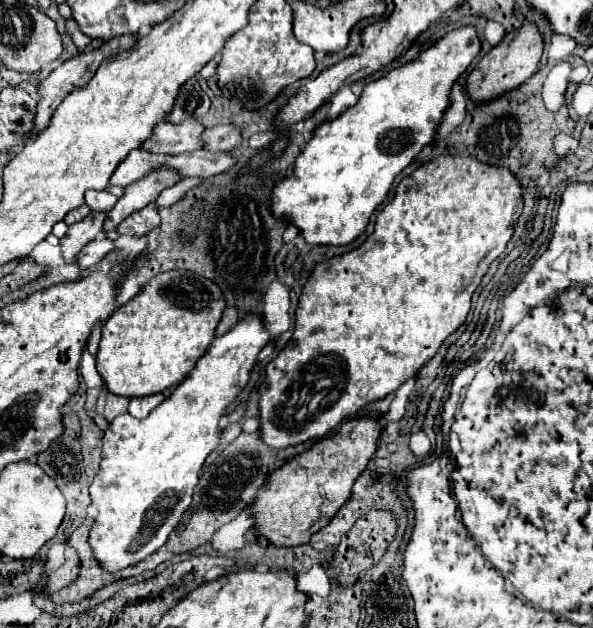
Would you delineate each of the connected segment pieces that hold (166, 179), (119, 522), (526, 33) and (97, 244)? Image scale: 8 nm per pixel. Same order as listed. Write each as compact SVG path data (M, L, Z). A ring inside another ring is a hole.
M159 169L153 173L147 173L141 181L129 185L129 189L125 189L125 195L117 201L117 205L107 213L105 225L103 225L103 233L115 229L123 219L127 219L131 213L147 207L149 203L155 201L155 197L175 185L179 181L177 173L169 171L169 169Z
M247 313L231 331L213 339L197 367L149 417L135 419L125 413L109 423L103 435L101 469L89 489L97 511L89 543L105 571L139 563L167 541L191 505L205 459L219 447L223 431L219 421L225 409L245 389L259 351L271 341L261 315Z
M525 23L515 31L509 31L499 45L495 45L471 71L467 79L467 91L473 101L489 101L491 97L503 95L509 89L525 83L531 75L539 71L539 61L543 55L543 33L535 23Z
M93 239L77 255L77 265L83 271L87 271L87 269L95 267L111 249L113 249L113 243L109 239Z

